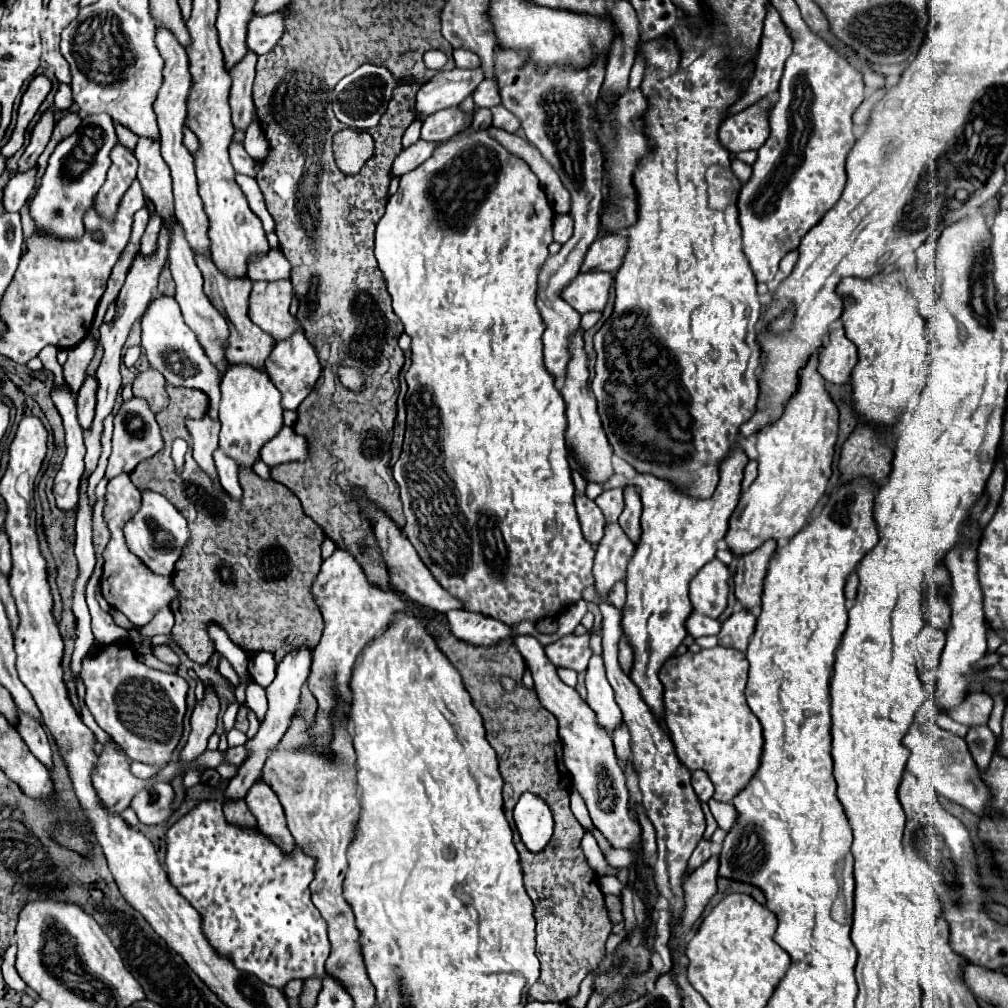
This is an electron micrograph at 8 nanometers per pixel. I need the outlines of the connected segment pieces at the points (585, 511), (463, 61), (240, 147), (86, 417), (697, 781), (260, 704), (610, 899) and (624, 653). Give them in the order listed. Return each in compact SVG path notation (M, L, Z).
M572 470L572 480L576 486L576 512L578 512L578 518L582 524L582 532L586 536L586 540L590 540L592 544L598 544L602 540L606 520L604 520L600 508L596 506L596 502L586 496L586 486L588 486L586 478L578 470Z
M462 48L454 50L454 62L458 68L478 68L480 66L478 56L474 56L474 52L462 50Z
M232 142L232 144L230 144L230 162L232 162L232 166L234 166L234 170L236 170L238 174L256 176L254 168L252 168L254 160L252 160L252 158L248 156L248 152L244 150L244 144L240 144L240 142Z
M86 376L82 388L78 390L78 398L76 398L76 402L78 402L78 422L84 430L90 428L90 424L94 420L96 388L98 388L98 380L94 380L94 376Z
M694 770L692 772L692 786L694 786L694 790L696 790L696 794L702 802L708 802L714 794L714 786L712 786L712 782L710 782L710 778L704 770Z
M246 674L246 682L244 684L246 684L246 706L256 712L258 720L262 720L262 716L266 714L266 708L268 708L266 692L258 682L254 682L254 678L250 674Z
M606 896L606 908L610 914L612 922L620 922L622 914L620 914L620 896Z
M626 636L622 638L622 644L620 644L620 656L618 656L618 660L620 660L622 670L628 674L628 672L630 672L630 666L632 666L632 648L630 648L630 644L626 642Z

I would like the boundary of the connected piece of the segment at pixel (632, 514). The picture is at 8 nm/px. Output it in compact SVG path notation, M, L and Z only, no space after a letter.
M624 486L624 512L620 514L620 526L630 536L632 542L638 542L640 538L640 512L642 502L634 486Z

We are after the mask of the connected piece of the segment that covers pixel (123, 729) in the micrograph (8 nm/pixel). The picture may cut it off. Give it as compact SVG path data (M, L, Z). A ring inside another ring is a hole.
M124 642L98 646L92 654L86 654L82 658L80 676L86 686L88 710L98 726L108 732L132 760L166 766L182 738L188 682L178 674L148 668Z

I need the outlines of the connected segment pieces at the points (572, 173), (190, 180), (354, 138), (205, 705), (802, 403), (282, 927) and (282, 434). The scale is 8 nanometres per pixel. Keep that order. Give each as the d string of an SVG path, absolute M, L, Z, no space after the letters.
M496 50L496 74L498 74L498 86L500 86L500 96L502 96L502 106L506 106L514 116L518 116L518 120L522 122L522 128L526 132L526 138L542 152L542 156L546 156L546 160L550 160L552 168L558 172L564 188L570 192L570 200L572 200L572 218L574 218L574 234L572 238L562 246L562 250L556 256L550 256L540 272L540 280L538 280L538 308L540 314L544 318L546 324L546 332L544 332L544 358L546 358L546 368L548 372L558 378L566 374L566 364L570 360L568 354L568 336L580 326L580 314L574 312L574 308L570 308L570 304L566 304L566 300L560 298L562 290L580 274L580 266L582 260L586 256L586 250L590 248L590 244L596 240L598 236L598 226L600 226L600 210L602 210L602 176L604 176L604 158L602 158L602 150L594 138L594 132L590 130L590 120L594 118L594 110L592 104L594 100L600 96L600 86L604 80L604 60L594 62L590 68L586 70L558 70L552 68L546 76L540 76L534 68L532 62L526 62L522 56L518 56L516 52L510 50Z
M166 28L156 30L156 46L164 58L164 84L158 92L158 98L154 102L154 110L158 116L158 128L160 128L160 142L162 142L162 158L172 170L172 186L174 186L174 206L176 206L176 218L184 230L184 238L190 244L194 254L210 256L210 240L208 240L208 226L210 220L204 212L202 198L198 196L198 180L194 172L194 156L184 146L182 130L186 126L186 112L188 112L188 94L190 94L190 82L192 76L188 72L188 56L186 50L174 40Z
M346 128L336 134L334 150L338 156L338 168L344 174L358 174L362 164L374 154L374 140L368 132Z
M208 684L208 686L204 686L204 698L198 700L194 706L194 712L190 718L192 732L190 732L190 738L184 746L184 750L180 752L180 762L192 762L206 750L206 742L216 728L218 712L220 712L218 694L216 694L214 686Z
M816 352L802 366L798 388L794 398L784 404L782 416L756 432L758 478L748 492L742 492L726 532L726 544L734 554L746 554L768 538L790 540L806 526L810 512L826 492L840 412L818 374L818 358Z
M202 800L198 802L188 814L184 814L182 818L178 818L172 826L166 828L166 872L168 872L168 880L172 882L172 886L178 890L178 894L182 898L186 898L192 908L200 914L200 924L202 924L202 932L204 936L208 938L208 942L216 948L218 954L230 958L230 962L242 970L242 972L248 972L248 974L254 974L256 978L260 978L264 984L268 986L274 986L278 990L284 992L284 986L290 982L290 980L296 980L296 978L318 978L318 976L324 976L326 970L324 970L324 964L326 964L326 958L330 954L330 942L328 942L328 936L326 936L326 920L320 916L318 908L312 904L312 898L310 898L310 882L314 880L314 872L316 872L316 860L314 856L308 856L298 844L294 846L292 852L282 852L282 848L272 842L266 834L262 834L258 828L238 828L238 824L230 824L224 814L222 814L222 804L218 800Z
M284 426L270 442L264 444L260 456L268 466L306 460L306 456L310 456L310 444L304 436L298 436L292 426Z

